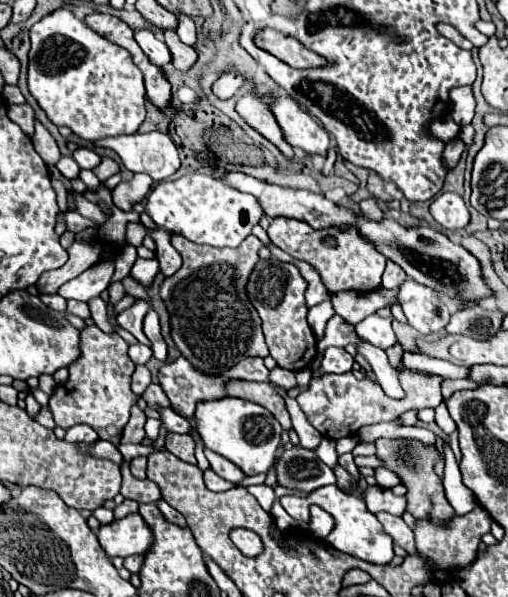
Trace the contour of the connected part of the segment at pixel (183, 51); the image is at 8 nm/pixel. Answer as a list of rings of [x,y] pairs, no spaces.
[[[164,29],[164,43],[168,45],[170,53],[172,53],[172,65],[176,69],[190,69],[196,63],[196,51],[184,43],[180,43],[180,39],[176,39],[176,31],[174,29]]]

